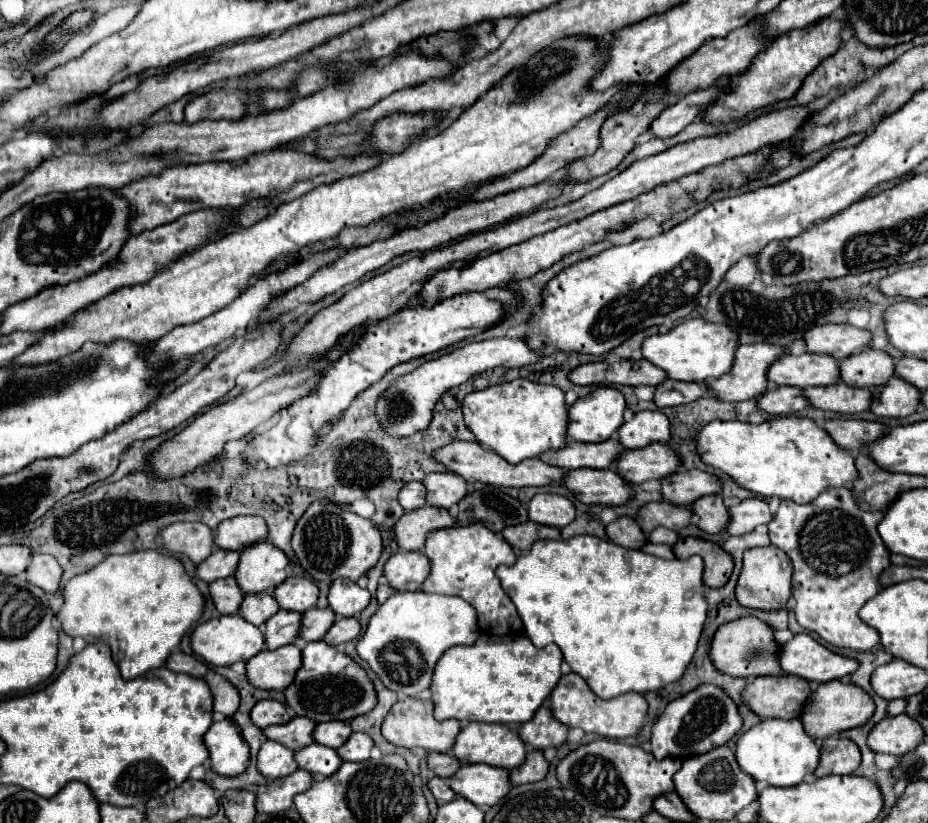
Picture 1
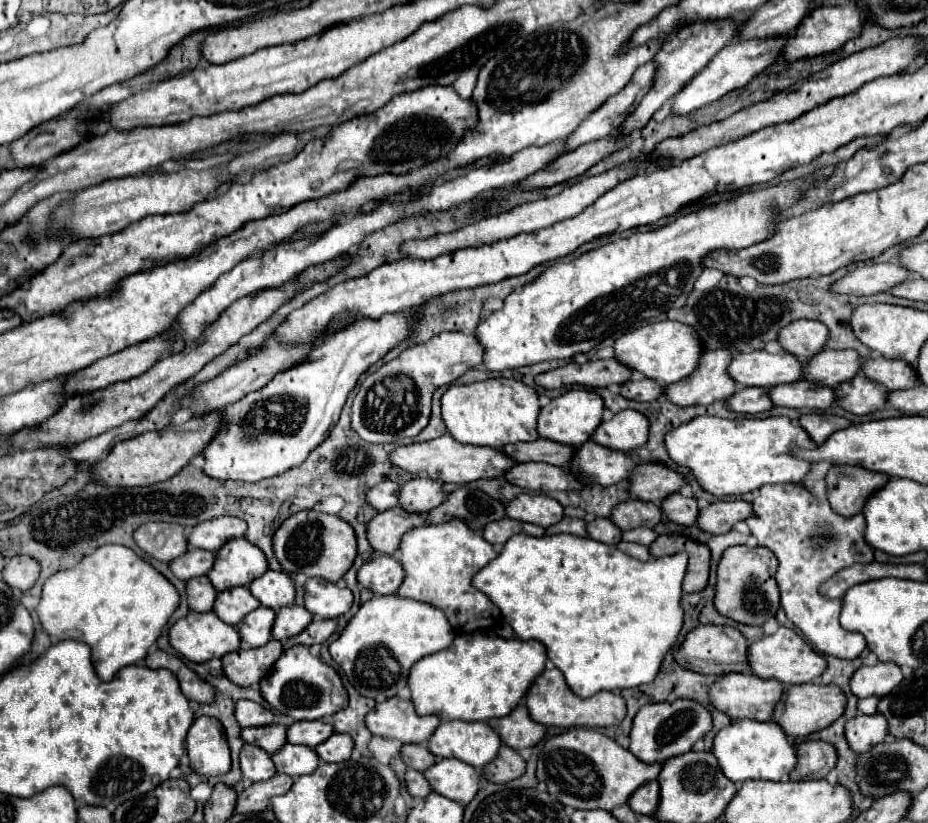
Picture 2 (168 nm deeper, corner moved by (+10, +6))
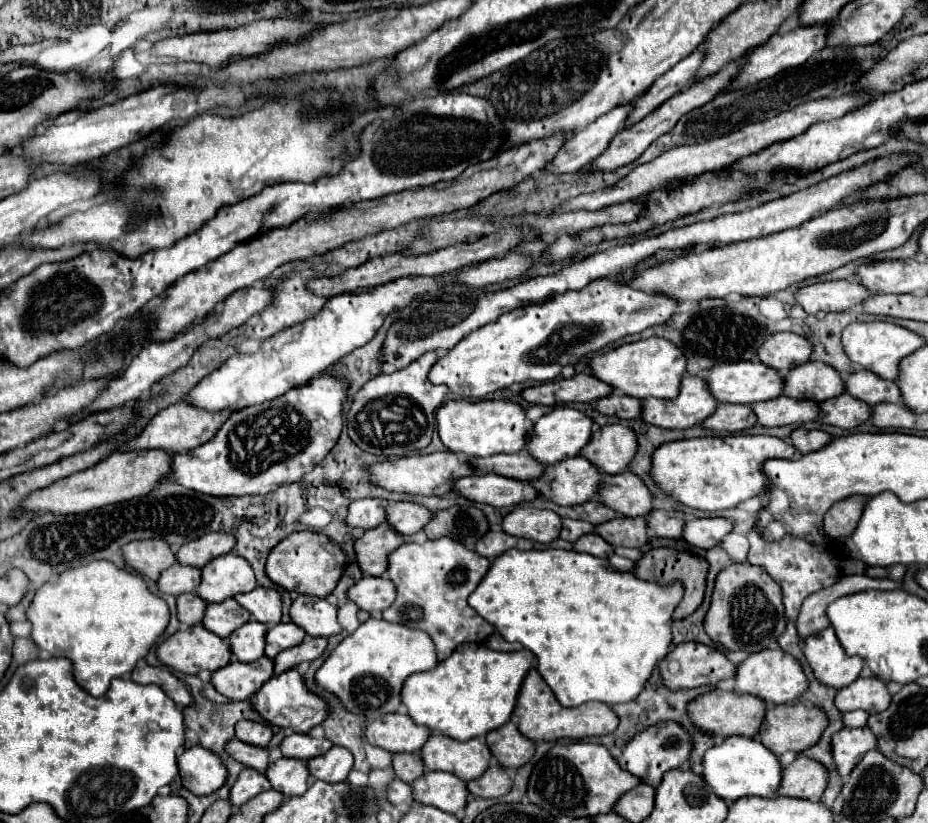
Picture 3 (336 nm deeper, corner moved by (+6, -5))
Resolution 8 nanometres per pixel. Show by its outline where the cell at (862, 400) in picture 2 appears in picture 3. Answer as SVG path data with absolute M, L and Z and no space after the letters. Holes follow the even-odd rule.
M843 393L839 397L827 399L819 403L819 423L835 425L841 429L855 429L871 417L871 407L863 405L863 401Z

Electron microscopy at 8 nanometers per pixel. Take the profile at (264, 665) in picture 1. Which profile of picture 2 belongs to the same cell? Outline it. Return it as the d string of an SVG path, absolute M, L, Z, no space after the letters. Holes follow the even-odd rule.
M271 638L261 648L241 648L223 656L223 672L237 686L257 686L283 654L283 644Z

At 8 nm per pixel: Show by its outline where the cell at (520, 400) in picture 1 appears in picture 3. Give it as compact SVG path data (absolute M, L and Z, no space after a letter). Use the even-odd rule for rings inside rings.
M449 401L437 411L437 431L449 451L469 457L489 457L495 453L519 453L525 449L533 423L513 401Z

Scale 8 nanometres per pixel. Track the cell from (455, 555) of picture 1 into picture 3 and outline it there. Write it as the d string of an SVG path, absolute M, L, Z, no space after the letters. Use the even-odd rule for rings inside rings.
M441 537L425 541L423 545L405 543L395 549L387 561L387 577L393 581L397 597L381 617L385 621L429 633L439 661L447 659L457 645L467 641L485 641L495 631L467 605L469 593L479 585L491 565L489 559L463 547L451 537Z

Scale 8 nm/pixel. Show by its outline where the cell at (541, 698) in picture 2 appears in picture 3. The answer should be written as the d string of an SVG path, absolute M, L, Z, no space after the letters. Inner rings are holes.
M531 667L523 679L513 715L517 717L517 729L531 741L541 741L541 739L557 741L557 739L581 739L581 737L593 737L593 735L607 735L607 733L613 733L615 727L619 725L617 715L605 703L583 703L571 709L561 707L535 667Z

